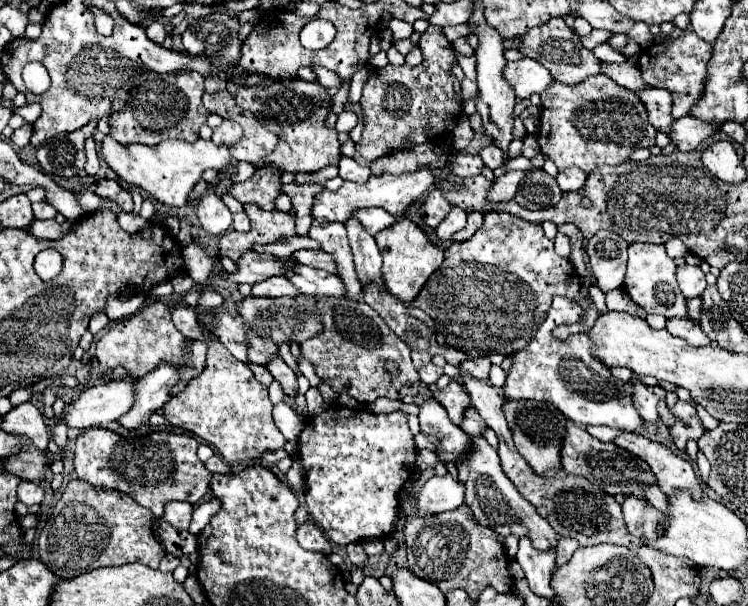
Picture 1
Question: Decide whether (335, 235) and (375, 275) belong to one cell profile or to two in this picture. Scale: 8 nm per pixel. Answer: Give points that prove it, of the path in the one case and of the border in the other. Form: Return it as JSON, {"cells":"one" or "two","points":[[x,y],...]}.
{"cells":"two","points":[[345,224],[348,235],[348,242],[351,246],[352,254],[354,257],[354,264],[358,275],[358,280],[360,280],[360,282],[362,283]]}

